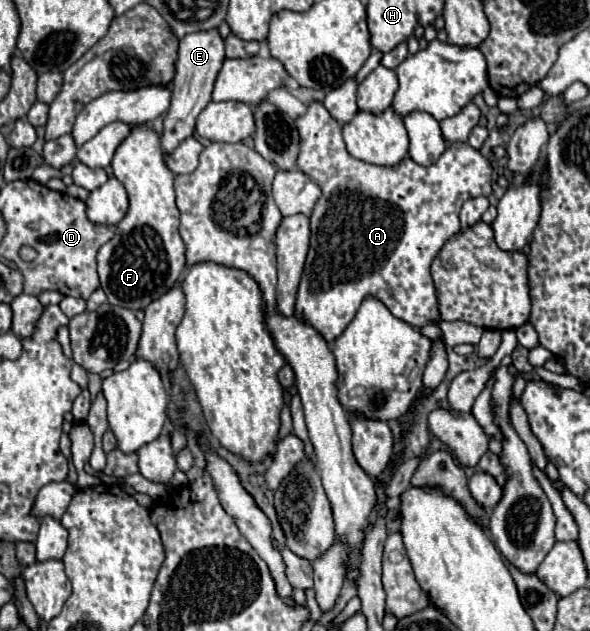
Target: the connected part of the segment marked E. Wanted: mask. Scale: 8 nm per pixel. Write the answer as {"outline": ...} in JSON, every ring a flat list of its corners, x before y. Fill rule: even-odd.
{"outline":[[217,30,209,32,195,32,187,34,179,42,179,58,175,64,175,78,173,78,173,96,171,96,171,108,165,116,165,132,163,132,163,152,175,150,185,138,189,138,195,130,195,120,199,112,211,102,211,92,215,84,215,76,219,74,219,68,223,66,225,50,223,50,223,38]]}

